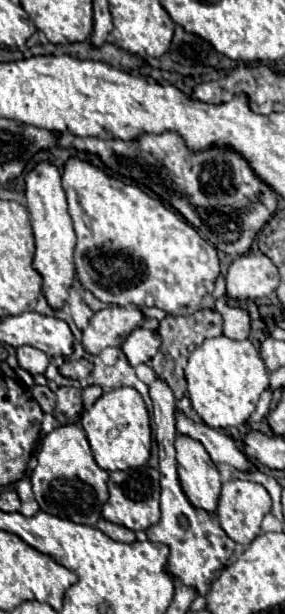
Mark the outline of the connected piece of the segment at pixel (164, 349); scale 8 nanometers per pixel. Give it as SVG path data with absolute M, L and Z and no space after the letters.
M198 310L192 316L186 318L174 318L168 316L160 322L158 332L162 332L162 346L158 350L158 354L152 358L152 368L156 372L156 376L162 376L162 380L166 380L176 396L176 400L180 400L182 396L186 396L186 378L184 378L184 366L186 366L186 352L190 352L194 346L200 346L202 340L212 338L212 336L220 336L222 334L222 316L218 312L210 312L210 310Z

